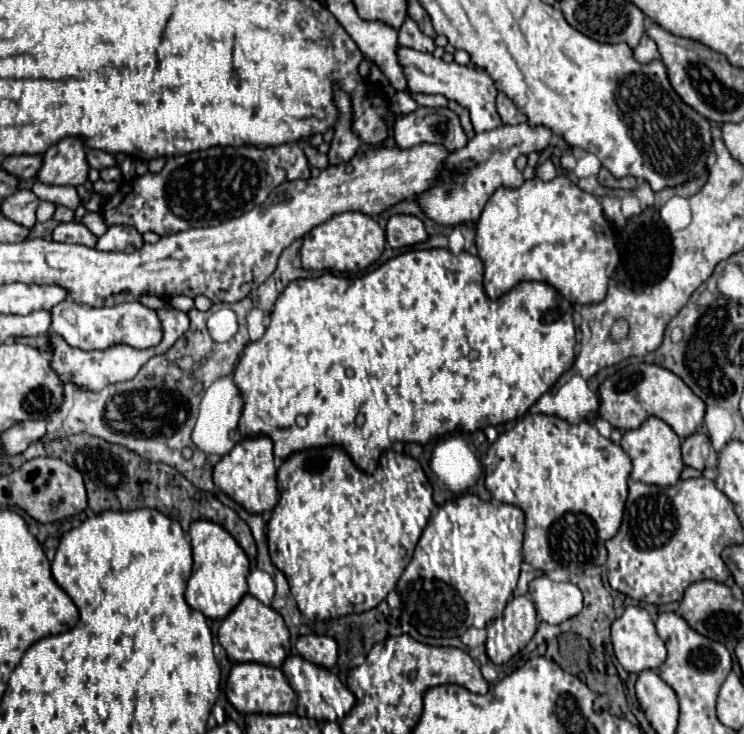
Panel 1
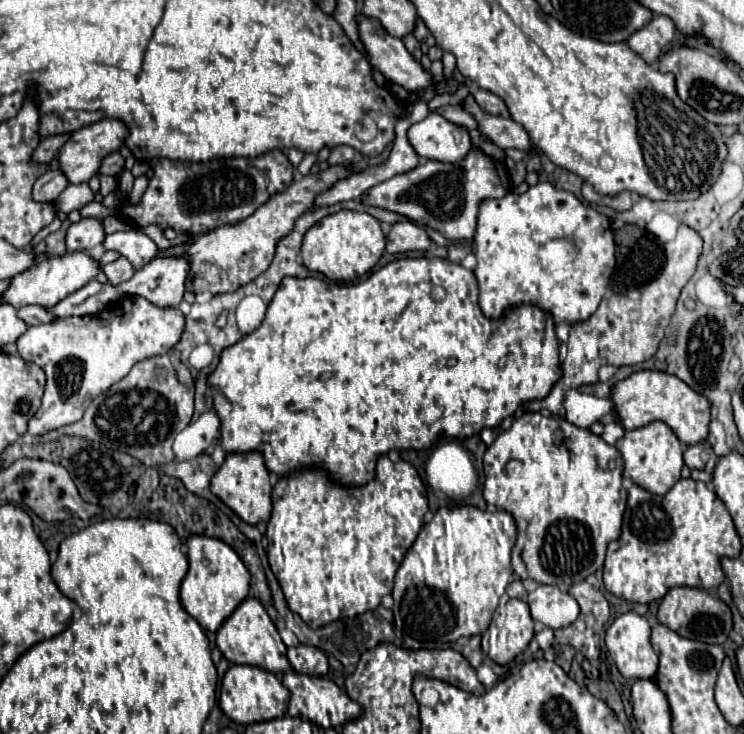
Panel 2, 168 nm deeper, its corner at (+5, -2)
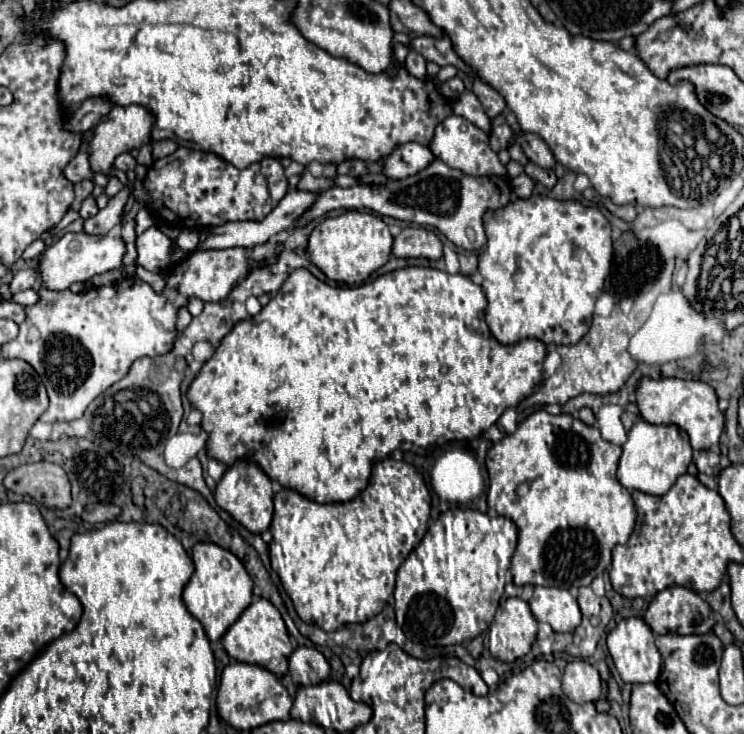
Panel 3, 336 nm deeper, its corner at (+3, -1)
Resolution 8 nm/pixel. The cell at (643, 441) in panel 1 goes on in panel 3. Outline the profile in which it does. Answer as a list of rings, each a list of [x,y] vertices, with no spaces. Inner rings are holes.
[[[639,419],[631,431],[629,439],[623,445],[623,455],[619,461],[617,479],[629,491],[643,491],[649,495],[665,495],[679,475],[687,471],[691,463],[691,445],[687,433],[677,425],[649,425],[647,421]]]

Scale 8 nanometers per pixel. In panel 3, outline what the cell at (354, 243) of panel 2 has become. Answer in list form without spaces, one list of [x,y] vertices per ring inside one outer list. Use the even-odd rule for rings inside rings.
[[[345,211],[337,217],[323,219],[309,237],[311,261],[333,281],[345,285],[363,283],[373,271],[383,267],[391,255],[393,237],[381,217],[367,211]]]

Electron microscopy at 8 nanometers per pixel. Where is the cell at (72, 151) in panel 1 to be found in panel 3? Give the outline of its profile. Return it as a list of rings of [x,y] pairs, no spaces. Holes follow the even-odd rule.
[[[113,105],[111,111],[101,117],[101,121],[97,123],[97,127],[93,129],[93,135],[89,139],[89,165],[93,173],[103,173],[103,175],[111,175],[113,169],[113,159],[125,151],[131,149],[139,149],[141,145],[149,143],[149,129],[153,127],[153,117],[145,107],[139,105],[129,105],[129,107],[119,107]]]

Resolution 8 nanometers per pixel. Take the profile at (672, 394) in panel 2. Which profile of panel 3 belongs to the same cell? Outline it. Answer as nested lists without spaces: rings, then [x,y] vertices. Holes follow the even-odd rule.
[[[641,377],[635,389],[635,405],[639,409],[639,415],[651,425],[661,425],[661,423],[679,425],[689,435],[693,451],[711,449],[713,445],[719,443],[725,417],[717,407],[715,389],[703,381],[685,381],[677,377],[667,377],[667,379]]]

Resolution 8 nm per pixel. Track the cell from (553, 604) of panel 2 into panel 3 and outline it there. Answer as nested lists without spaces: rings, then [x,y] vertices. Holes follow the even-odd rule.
[[[535,587],[529,607],[537,621],[549,623],[557,633],[573,631],[581,623],[577,599],[573,599],[567,589]]]

